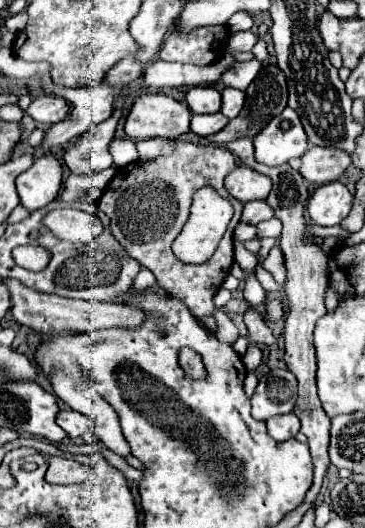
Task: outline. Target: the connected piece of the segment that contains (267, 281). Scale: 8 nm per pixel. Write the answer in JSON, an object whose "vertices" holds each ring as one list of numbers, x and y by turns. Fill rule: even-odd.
{"vertices":[[260,265,256,267,256,277,258,277,258,281,260,281,260,285,270,293,270,291,280,291,280,287,278,287,278,283,274,281,274,277,266,271,266,269,262,269]]}

